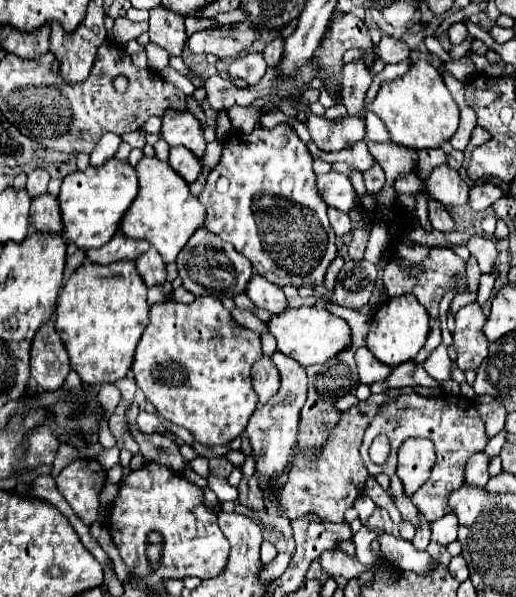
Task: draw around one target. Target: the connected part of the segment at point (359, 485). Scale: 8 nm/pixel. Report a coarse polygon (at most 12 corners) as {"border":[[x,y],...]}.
{"border":[[410,388],[342,412],[320,460],[298,456],[280,500],[286,518],[344,522],[368,470],[362,436]]}

